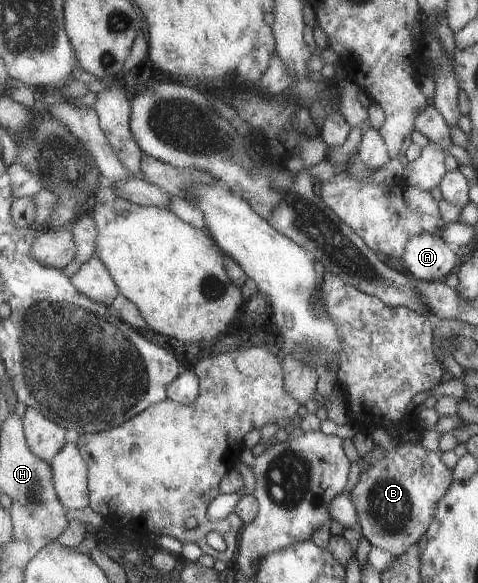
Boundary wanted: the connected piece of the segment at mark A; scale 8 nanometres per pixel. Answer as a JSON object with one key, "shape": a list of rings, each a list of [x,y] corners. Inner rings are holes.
{"shape":[[[420,233],[406,245],[404,261],[409,275],[420,281],[444,281],[458,270],[460,249],[432,233]]]}

